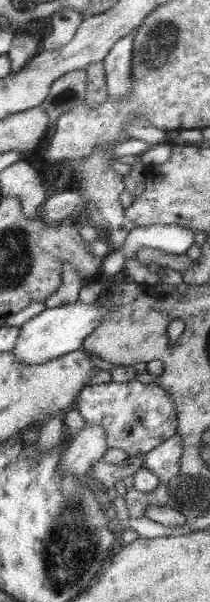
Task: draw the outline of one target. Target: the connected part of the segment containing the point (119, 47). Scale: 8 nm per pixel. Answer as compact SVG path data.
M133 32L117 40L100 62L105 73L106 94L111 99L124 99L131 91L131 70Z

